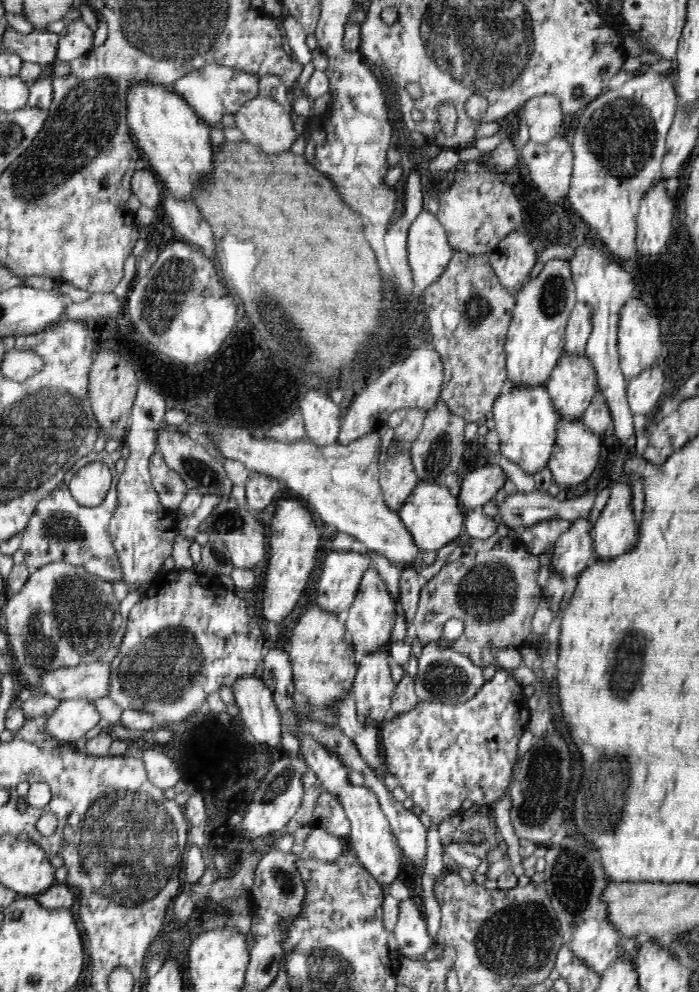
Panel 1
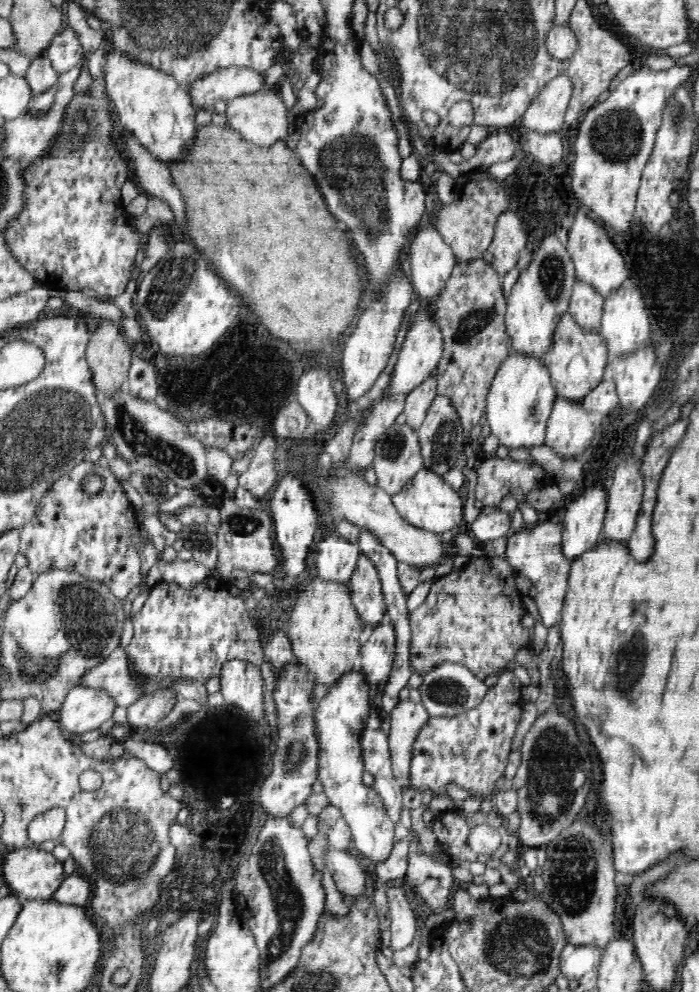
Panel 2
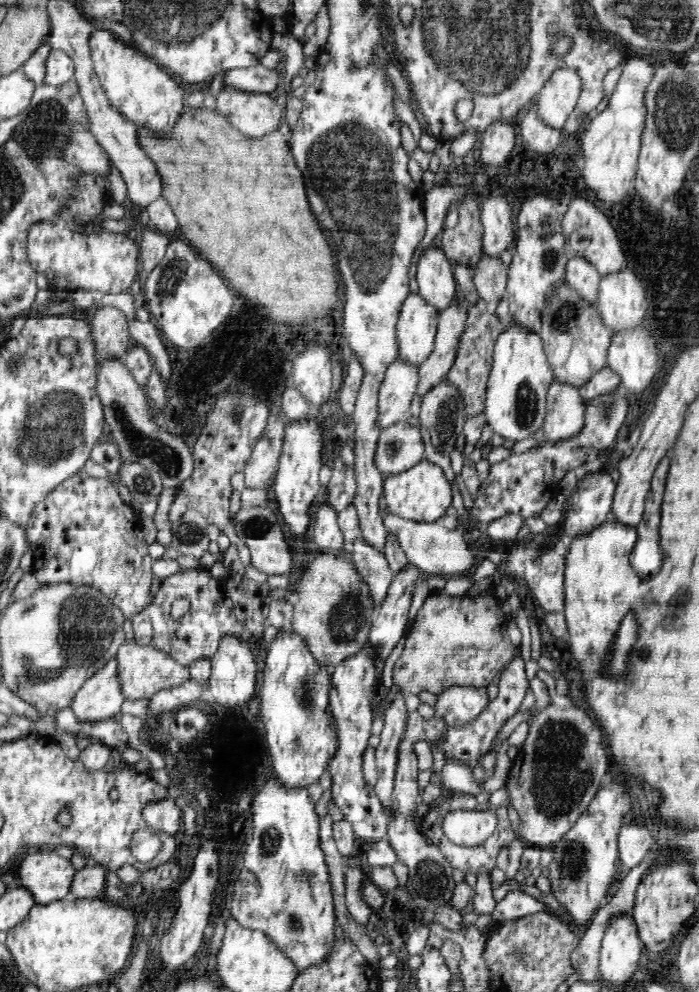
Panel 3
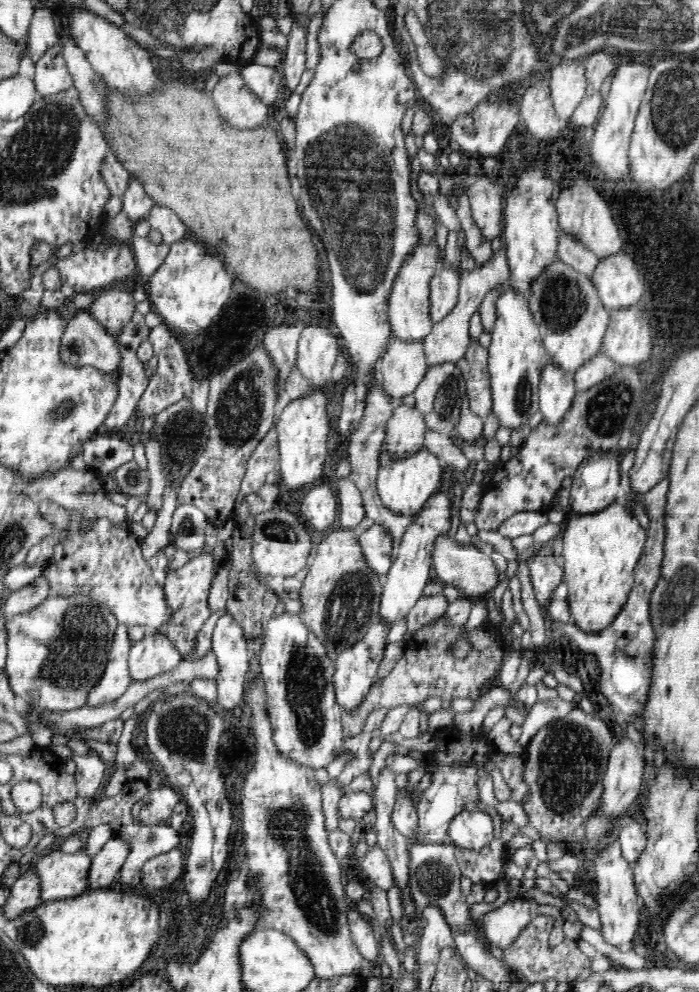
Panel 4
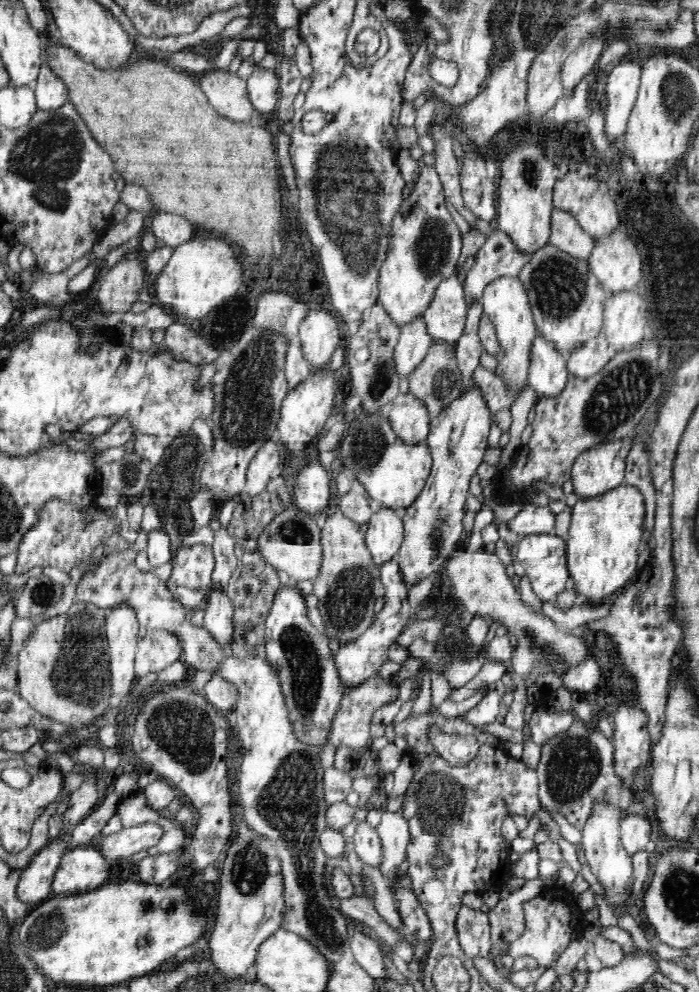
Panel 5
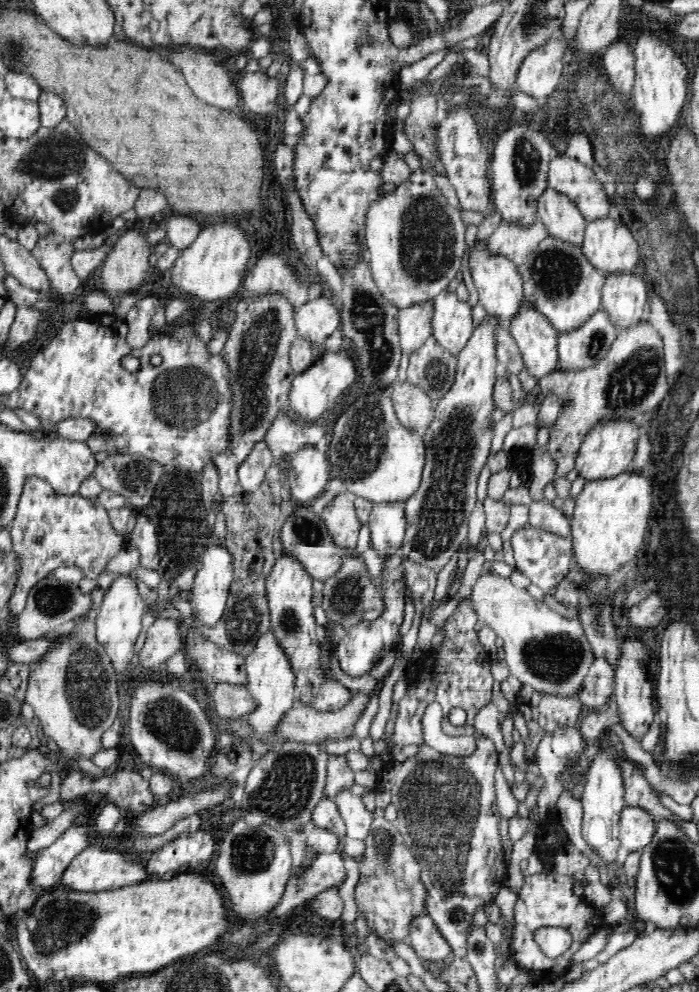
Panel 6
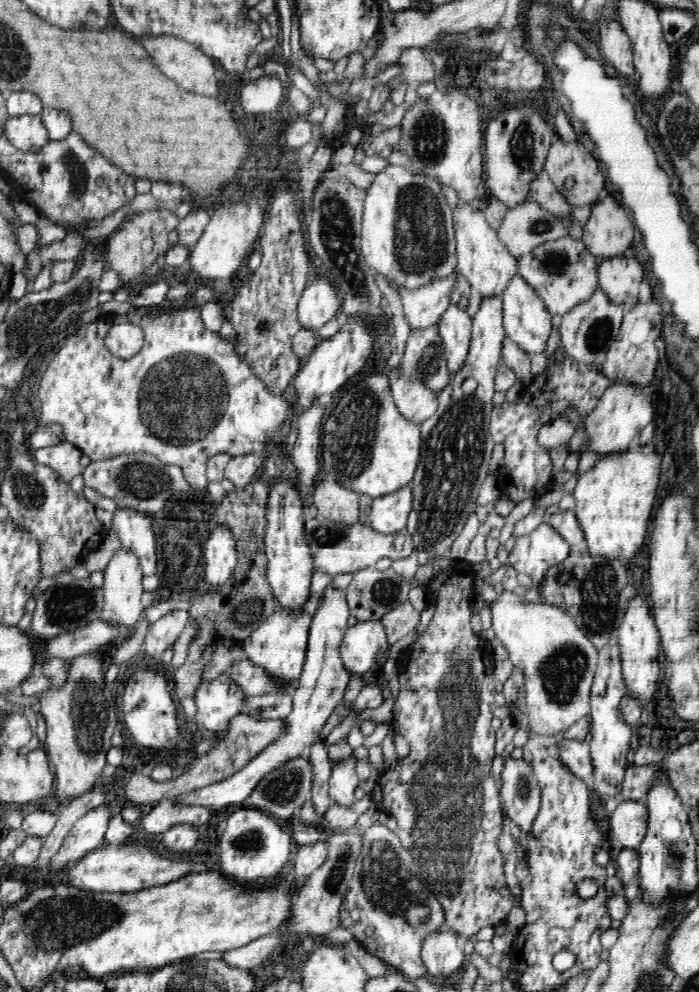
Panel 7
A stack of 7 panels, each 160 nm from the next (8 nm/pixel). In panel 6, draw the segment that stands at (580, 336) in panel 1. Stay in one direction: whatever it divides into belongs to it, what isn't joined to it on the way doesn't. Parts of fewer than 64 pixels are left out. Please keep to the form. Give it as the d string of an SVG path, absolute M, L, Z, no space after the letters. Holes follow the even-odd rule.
M550 186L546 187L537 200L537 218L546 227L550 238L576 247L582 246L588 222L566 195L560 195Z

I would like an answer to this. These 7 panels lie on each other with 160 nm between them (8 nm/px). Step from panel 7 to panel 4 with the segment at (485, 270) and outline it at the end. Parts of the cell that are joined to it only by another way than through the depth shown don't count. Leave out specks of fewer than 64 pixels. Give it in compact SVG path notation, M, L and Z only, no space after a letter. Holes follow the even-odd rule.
M510 286L500 293L496 301L496 318L492 334L492 344L488 349L488 371L490 376L490 391L493 400L492 412L498 417L499 424L509 430L524 426L528 419L540 407L539 404L539 384L541 373L548 365L549 355L542 343L539 326L534 320L532 311L529 309L529 299L523 298L522 294L517 294L511 290Z

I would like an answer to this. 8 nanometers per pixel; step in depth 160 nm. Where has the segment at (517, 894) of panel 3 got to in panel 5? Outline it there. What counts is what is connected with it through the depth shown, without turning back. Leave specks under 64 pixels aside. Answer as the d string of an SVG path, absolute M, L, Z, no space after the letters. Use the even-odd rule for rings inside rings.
M571 890L567 891L565 904L554 898L546 898L546 902L538 898L524 903L524 934L515 940L509 947L508 959L513 960L515 957L529 954L537 960L538 966L552 967L557 962L559 956L566 950L568 945L573 942L572 934L576 930L585 930L590 926L589 921L578 922L572 921L572 912L568 908L568 903L575 903L575 898L571 896Z

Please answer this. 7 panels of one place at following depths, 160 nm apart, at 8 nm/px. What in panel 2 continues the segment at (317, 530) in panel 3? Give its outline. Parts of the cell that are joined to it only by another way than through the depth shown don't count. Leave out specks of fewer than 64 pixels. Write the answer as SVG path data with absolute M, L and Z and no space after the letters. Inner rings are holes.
M336 530L328 533L318 544L317 576L324 581L348 585L360 554L354 543L345 541Z

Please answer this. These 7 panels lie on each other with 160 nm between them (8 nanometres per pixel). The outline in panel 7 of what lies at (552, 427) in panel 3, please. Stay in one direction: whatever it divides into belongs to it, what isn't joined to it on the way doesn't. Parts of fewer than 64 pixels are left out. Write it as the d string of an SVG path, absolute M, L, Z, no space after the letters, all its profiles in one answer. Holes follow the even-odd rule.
M516 273L500 298L503 300L505 336L522 348L522 351L526 352L529 357L533 357L537 352L545 354L548 339L553 334L552 315L539 298L538 293L526 283L522 275Z

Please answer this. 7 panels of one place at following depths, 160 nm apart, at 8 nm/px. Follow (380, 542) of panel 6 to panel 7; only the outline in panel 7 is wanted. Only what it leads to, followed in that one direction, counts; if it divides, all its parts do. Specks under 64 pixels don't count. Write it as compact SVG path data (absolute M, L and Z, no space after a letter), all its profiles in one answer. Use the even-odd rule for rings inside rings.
M410 484L400 491L373 499L368 524L378 534L397 534L407 526L413 498Z

